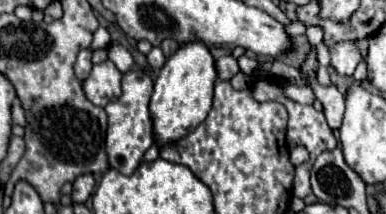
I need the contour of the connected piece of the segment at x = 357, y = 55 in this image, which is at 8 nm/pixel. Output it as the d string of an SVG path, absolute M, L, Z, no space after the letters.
M355 40L339 42L331 48L331 66L345 76L353 76L357 64L361 62L361 50L357 48Z

